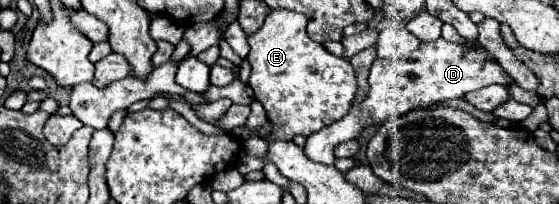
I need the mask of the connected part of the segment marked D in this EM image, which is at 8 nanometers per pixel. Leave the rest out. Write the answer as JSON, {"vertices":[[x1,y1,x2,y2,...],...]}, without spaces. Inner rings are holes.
{"vertices":[[444,37,428,43,420,43,420,47,414,53,396,57,396,59,374,59,368,85,370,91,364,95,362,101,354,103,352,109,336,123,316,131,308,137,304,153,318,163,332,165,336,161,334,147,340,143,346,143,350,139,360,137,360,133,370,125,380,125,388,119,406,115,408,111,416,107,430,107,440,101,464,97,470,91,488,87,488,85,510,85,514,79,492,59,490,55,478,53,476,49,470,49,460,43,450,43]]}

